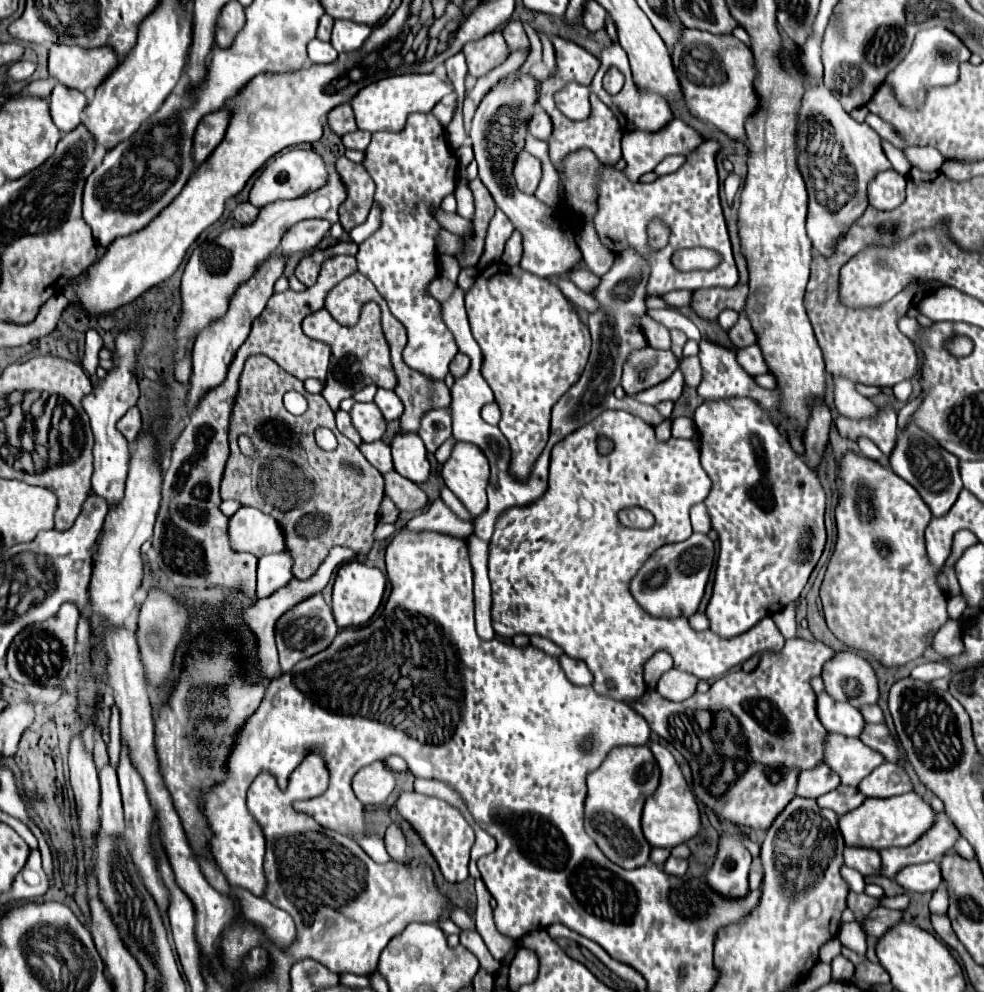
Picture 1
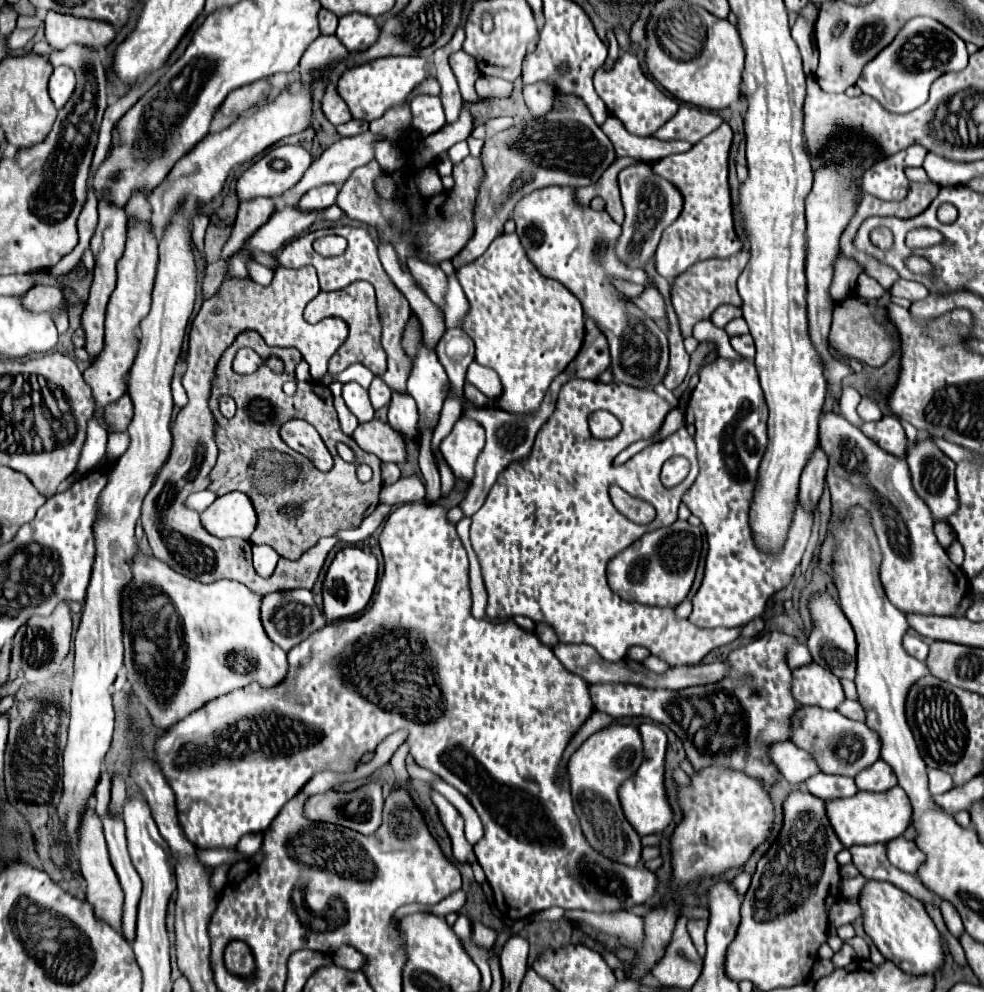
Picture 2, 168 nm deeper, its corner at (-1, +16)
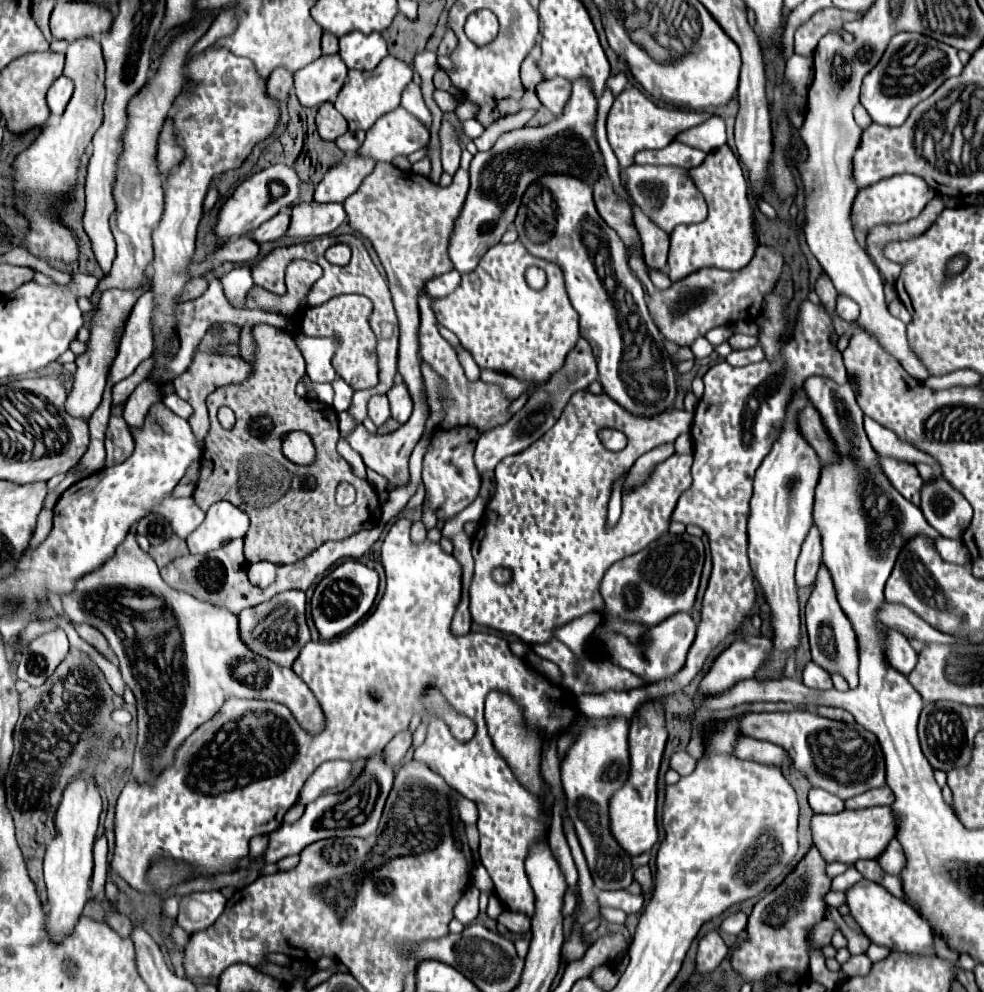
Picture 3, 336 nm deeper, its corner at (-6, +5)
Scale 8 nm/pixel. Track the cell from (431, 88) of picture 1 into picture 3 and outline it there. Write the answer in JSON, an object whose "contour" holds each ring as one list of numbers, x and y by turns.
{"contour":[[388,55,384,57,384,63,376,67,376,71,350,71,342,91,338,93,334,107,346,117,350,131,356,131,356,129,368,131,376,123,376,119,394,111,400,105,402,91,412,83,412,77,414,77,414,71,408,63]]}

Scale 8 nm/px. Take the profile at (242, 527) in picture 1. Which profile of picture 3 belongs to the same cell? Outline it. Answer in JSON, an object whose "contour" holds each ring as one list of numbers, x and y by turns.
{"contour":[[220,501,206,511,206,519,188,535,186,543,190,553,208,553,232,539,242,539,248,527,250,519,240,507]]}

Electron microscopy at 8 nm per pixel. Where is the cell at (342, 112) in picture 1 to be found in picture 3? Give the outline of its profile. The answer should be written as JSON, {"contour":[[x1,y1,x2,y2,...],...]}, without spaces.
{"contour":[[332,103,320,105,318,115,316,115,316,125,318,125,320,137,326,141,336,141,340,135,344,135,348,131,346,119,336,111,336,107]]}

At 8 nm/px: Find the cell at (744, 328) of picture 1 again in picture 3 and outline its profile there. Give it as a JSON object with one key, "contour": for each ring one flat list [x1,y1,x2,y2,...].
{"contour":[[734,333,732,339,728,339,728,343,730,343,732,349,748,349,748,347,754,347,756,345,756,337]]}

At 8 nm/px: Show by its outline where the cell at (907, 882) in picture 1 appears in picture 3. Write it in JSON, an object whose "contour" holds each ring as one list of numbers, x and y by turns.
{"contour":[[894,839,894,841,886,847,884,855,878,857,878,861,880,861,880,865,884,867,884,871,888,871,890,875,900,875,902,869,906,867,906,855,904,855,902,845]]}

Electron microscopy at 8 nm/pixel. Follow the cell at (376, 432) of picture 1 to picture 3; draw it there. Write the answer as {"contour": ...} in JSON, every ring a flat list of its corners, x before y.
{"contour":[[336,377,332,381,332,387,334,387,334,409,340,413,340,411,348,411,350,405,352,405,352,395,354,395,354,389,344,383,344,379]]}

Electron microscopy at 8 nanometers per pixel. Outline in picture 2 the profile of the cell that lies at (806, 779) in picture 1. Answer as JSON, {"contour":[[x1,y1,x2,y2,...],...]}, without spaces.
{"contour":[[787,740,783,744,771,744,771,762,775,764,775,768,779,768,781,776,791,784,803,784,807,776,819,772,815,760,805,750,797,748]]}

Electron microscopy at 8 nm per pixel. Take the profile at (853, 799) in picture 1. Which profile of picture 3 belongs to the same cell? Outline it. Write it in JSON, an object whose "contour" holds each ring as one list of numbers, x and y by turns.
{"contour":[[812,787,808,793,808,803,816,813,840,813,844,811,844,801,824,789]]}

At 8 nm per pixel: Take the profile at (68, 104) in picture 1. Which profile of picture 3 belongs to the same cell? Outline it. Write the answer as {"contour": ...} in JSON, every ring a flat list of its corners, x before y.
{"contour":[[58,77,54,81,54,85,48,89,48,107,52,111,54,117,60,117,68,105,68,99,72,97,74,91,74,83,68,77]]}

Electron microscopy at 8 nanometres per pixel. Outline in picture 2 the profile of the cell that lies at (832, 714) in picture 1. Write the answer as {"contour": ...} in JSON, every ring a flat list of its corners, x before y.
{"contour":[[815,662,793,672,791,694,801,706,821,706,827,710,835,710,845,698,839,678]]}

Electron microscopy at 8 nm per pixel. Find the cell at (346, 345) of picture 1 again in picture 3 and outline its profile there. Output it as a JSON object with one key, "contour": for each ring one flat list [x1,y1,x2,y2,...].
{"contour":[[338,295,320,307,308,307,302,315,302,331,310,337,340,337,342,345,332,359,334,371,354,389,368,389,378,383,376,335,368,323,372,301,364,295]]}

